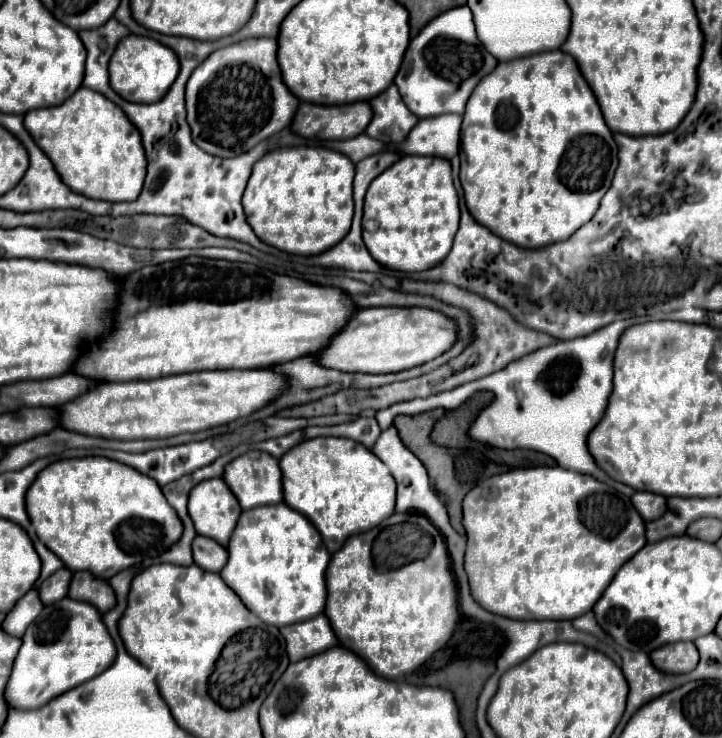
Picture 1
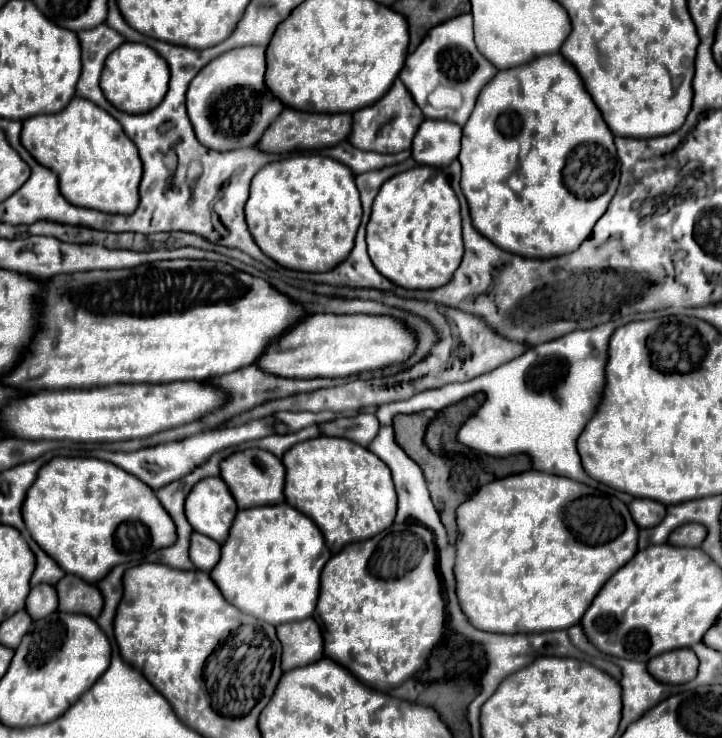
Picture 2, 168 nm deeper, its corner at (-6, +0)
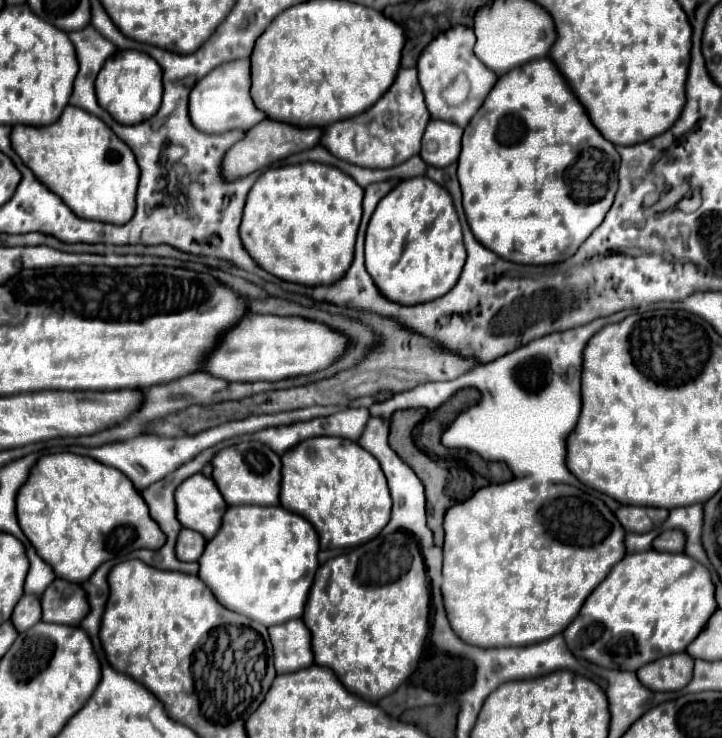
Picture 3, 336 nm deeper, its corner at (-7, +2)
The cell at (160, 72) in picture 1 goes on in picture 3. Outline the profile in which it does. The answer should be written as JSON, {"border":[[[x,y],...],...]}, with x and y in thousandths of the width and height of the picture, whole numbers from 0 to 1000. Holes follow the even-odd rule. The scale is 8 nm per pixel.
{"border":[[[166,68],[150,79],[133,106],[133,133],[139,144],[166,168],[194,168],[216,149],[224,138],[224,95],[213,79],[191,68]]]}

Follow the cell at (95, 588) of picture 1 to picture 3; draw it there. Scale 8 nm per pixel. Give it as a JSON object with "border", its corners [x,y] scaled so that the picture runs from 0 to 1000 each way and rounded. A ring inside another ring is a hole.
{"border":[[[78,783],[66,799],[55,808],[58,821],[58,843],[66,846],[91,846],[108,848],[111,837],[122,832],[122,813],[116,810],[116,799],[111,791],[89,789]]]}

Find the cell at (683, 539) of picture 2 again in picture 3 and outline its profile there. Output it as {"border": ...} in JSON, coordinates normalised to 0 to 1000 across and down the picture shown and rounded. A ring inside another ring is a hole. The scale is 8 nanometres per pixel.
{"border":[[[925,718],[909,726],[903,743],[911,748],[945,748],[947,745],[947,724],[942,718]]]}

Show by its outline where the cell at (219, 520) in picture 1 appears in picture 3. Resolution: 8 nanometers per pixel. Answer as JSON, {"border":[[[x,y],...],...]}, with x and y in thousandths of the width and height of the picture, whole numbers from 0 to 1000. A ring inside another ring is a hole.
{"border":[[[269,642],[258,648],[241,667],[244,702],[255,715],[277,721],[291,732],[305,715],[305,702],[310,696],[313,680],[305,672],[294,648]]]}

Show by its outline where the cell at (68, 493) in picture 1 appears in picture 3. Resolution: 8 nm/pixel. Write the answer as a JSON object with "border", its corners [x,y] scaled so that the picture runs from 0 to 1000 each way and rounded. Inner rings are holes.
{"border":[[[97,612],[86,615],[66,615],[58,618],[42,637],[39,650],[30,656],[22,672],[22,696],[25,710],[33,721],[33,726],[42,732],[42,737],[50,743],[50,751],[66,762],[75,772],[75,778],[86,786],[114,791],[127,780],[127,772],[139,767],[139,762],[161,756],[166,748],[183,748],[180,743],[208,743],[219,745],[230,729],[222,724],[222,715],[211,702],[205,702],[205,686],[199,686],[194,669],[188,661],[166,642],[166,637],[158,637],[147,629],[139,629],[130,621],[108,618]]]}

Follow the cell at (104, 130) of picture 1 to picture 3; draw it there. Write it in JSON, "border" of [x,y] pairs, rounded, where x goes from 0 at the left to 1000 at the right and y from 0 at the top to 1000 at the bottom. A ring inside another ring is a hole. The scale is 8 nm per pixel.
{"border":[[[91,144],[89,154],[72,171],[19,171],[14,190],[28,217],[64,255],[72,255],[108,295],[175,304],[186,293],[194,236],[188,214],[130,154]]]}

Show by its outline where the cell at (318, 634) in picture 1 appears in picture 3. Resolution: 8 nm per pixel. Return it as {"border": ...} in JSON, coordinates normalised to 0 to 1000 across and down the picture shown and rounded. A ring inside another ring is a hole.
{"border":[[[402,840],[396,846],[385,846],[371,851],[377,881],[380,881],[380,902],[385,913],[410,911],[432,902],[432,878],[429,878],[429,856],[418,840]]]}

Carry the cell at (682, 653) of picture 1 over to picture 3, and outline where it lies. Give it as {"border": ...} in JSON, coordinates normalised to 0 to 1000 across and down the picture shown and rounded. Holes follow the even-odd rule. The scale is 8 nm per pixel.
{"border":[[[934,886],[881,908],[886,927],[903,938],[945,935],[958,919],[961,894],[953,886]]]}

